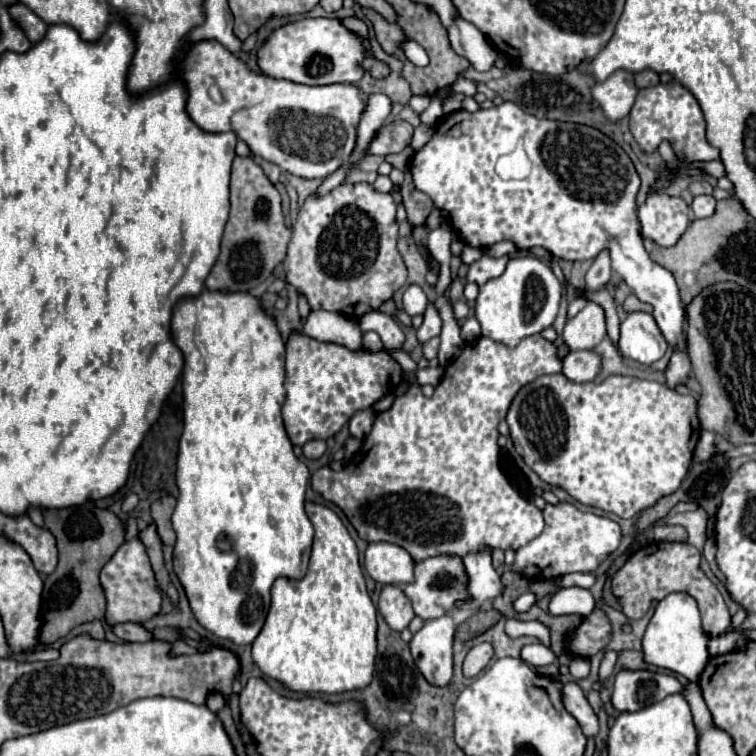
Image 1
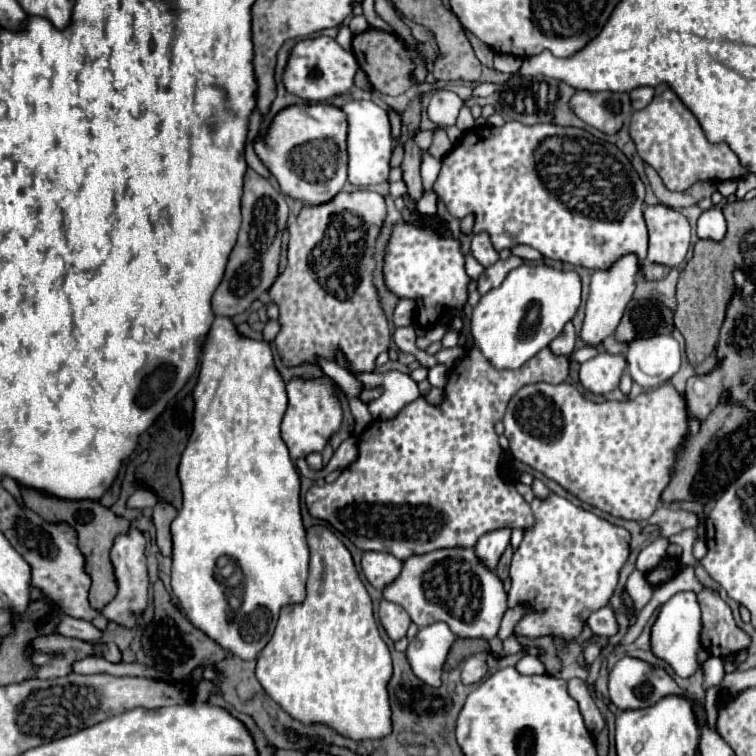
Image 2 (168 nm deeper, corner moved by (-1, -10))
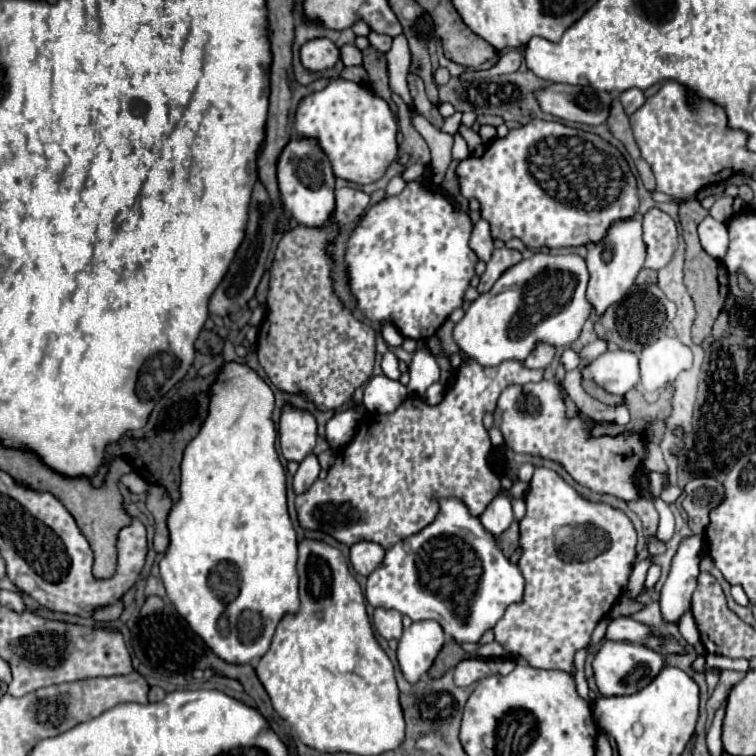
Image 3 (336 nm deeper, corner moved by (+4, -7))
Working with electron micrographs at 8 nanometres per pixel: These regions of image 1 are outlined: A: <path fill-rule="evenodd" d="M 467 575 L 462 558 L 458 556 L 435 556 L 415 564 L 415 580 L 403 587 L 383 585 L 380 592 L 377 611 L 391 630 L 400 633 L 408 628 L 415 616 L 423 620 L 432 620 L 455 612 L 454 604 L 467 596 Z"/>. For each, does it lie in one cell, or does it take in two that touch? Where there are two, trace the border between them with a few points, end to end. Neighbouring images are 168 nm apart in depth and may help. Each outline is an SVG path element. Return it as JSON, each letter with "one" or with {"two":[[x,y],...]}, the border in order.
{"A":{"two":[[402,587],[402,592],[411,602],[412,610],[416,615]]}}

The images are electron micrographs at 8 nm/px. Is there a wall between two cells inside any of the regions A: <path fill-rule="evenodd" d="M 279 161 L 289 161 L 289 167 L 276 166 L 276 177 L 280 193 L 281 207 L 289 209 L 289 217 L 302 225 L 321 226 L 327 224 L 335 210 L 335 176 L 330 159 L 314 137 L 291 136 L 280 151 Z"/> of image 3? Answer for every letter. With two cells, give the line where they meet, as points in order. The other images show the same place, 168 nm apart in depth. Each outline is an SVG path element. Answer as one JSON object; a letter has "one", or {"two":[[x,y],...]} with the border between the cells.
{"A":"one"}

